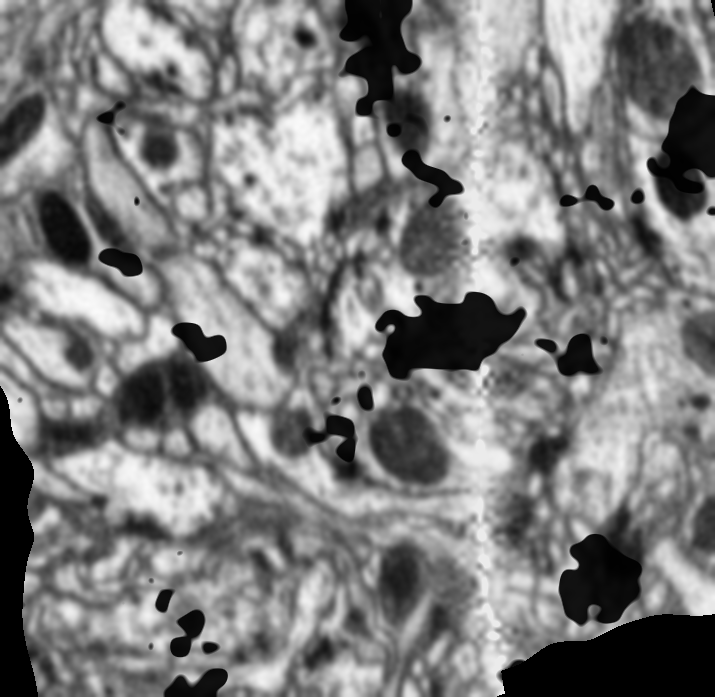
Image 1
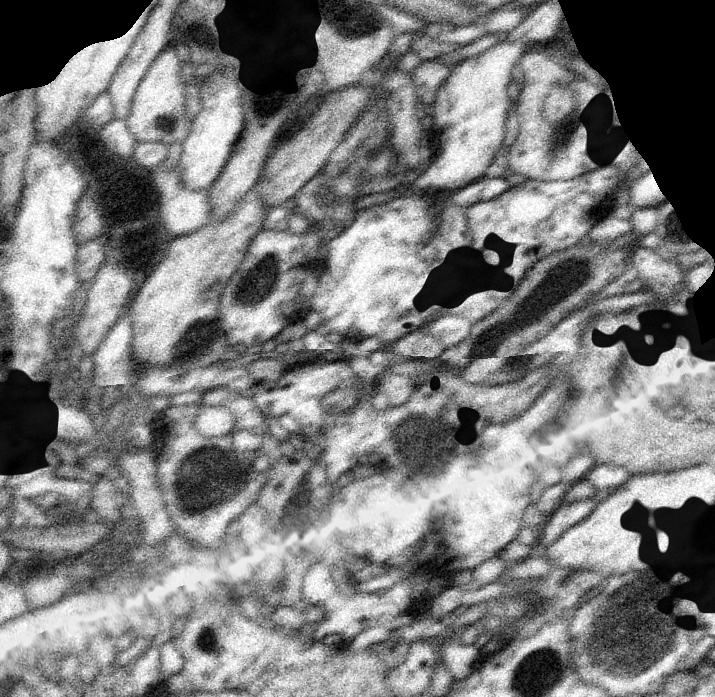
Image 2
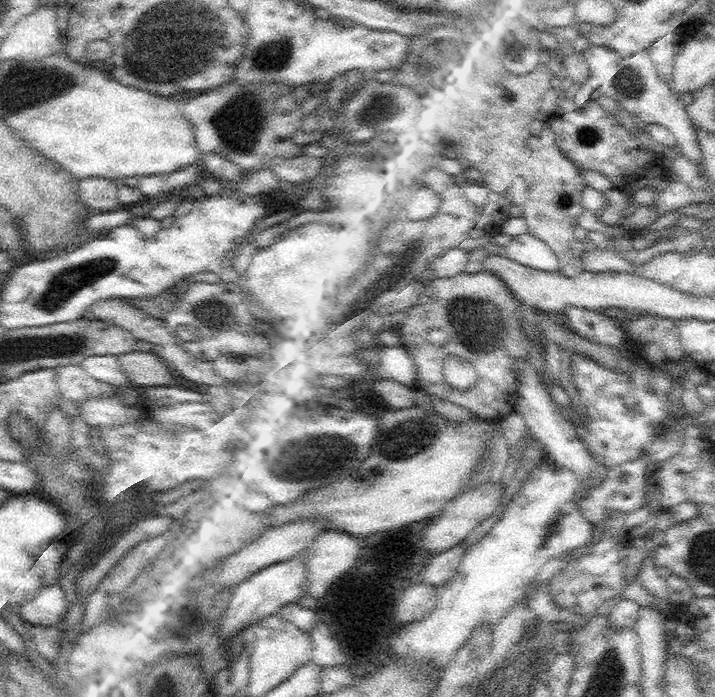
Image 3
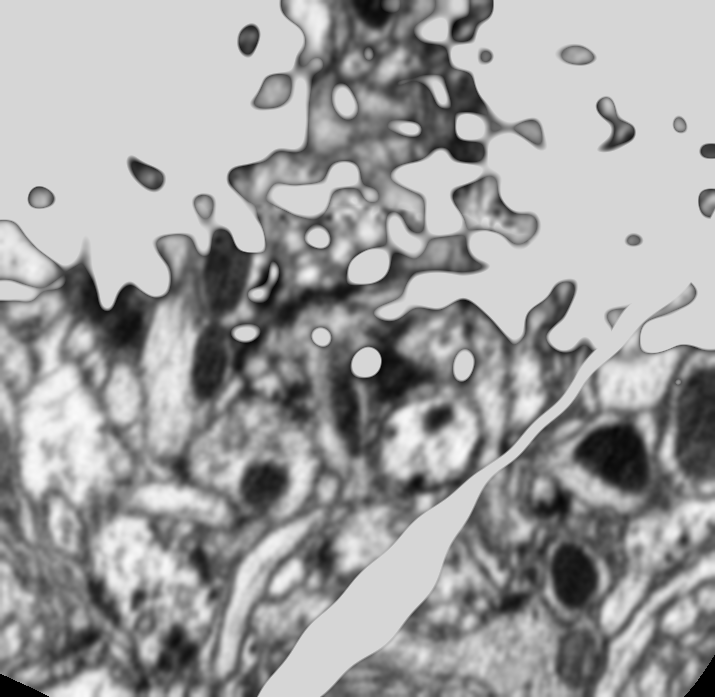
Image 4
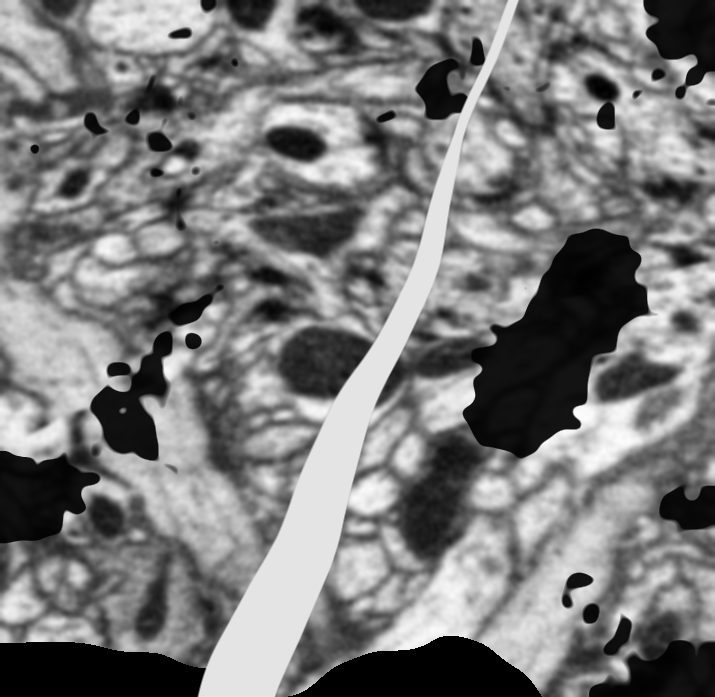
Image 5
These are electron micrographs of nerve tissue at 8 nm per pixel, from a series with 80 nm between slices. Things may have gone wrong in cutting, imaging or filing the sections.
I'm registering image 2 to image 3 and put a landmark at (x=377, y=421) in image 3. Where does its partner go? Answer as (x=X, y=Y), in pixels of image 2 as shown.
(x=228, y=344)

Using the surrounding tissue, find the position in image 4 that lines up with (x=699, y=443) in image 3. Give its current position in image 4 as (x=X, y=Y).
(x=89, y=634)

